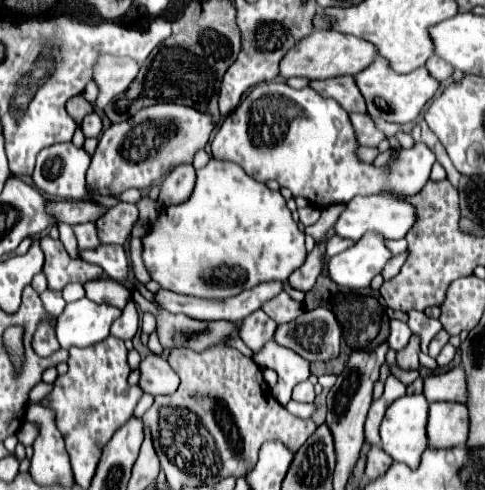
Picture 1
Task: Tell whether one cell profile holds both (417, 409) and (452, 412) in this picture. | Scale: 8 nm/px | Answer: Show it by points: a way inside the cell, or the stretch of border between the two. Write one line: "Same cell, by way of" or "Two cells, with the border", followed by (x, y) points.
Two cells, with the border (430, 402), (430, 409), (428, 412), (429, 418), (427, 423), (427, 437), (430, 439), (430, 446)

